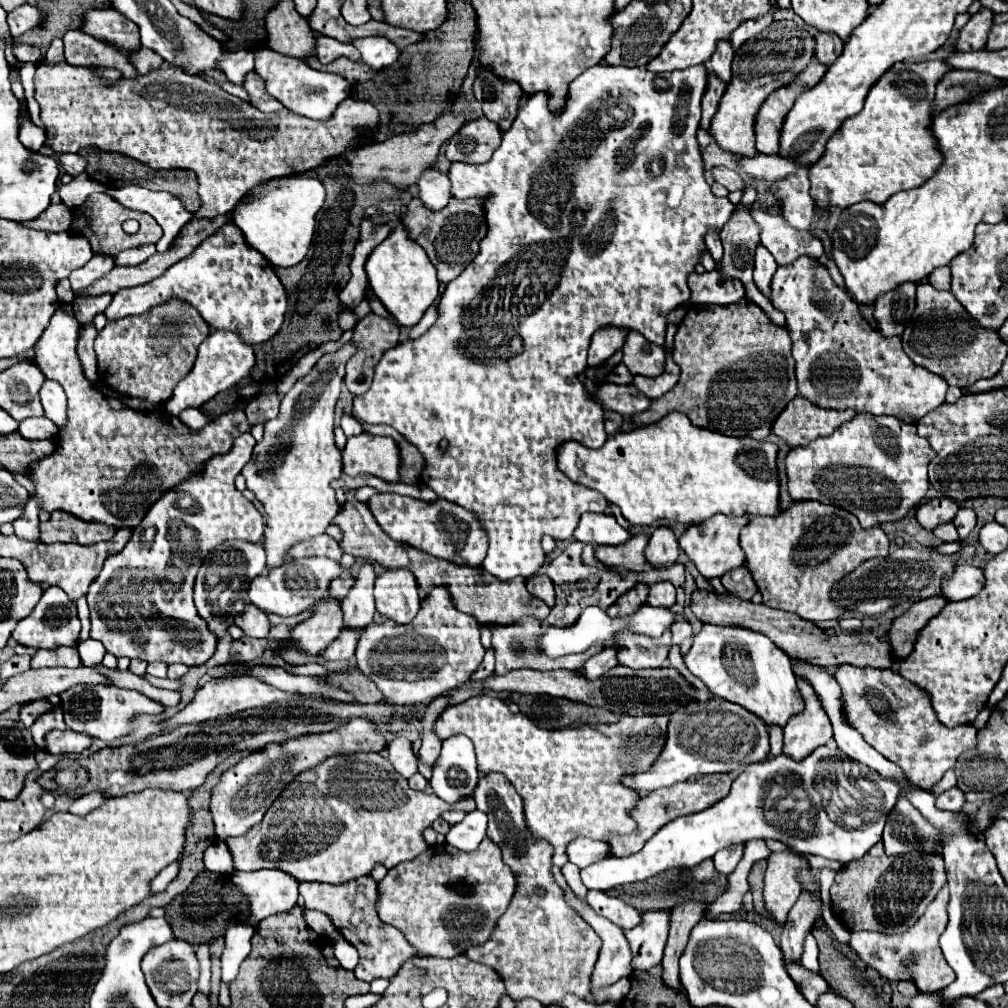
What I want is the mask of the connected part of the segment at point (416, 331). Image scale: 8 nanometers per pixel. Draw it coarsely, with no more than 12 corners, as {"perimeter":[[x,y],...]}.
{"perimeter":[[438,304],[427,309],[420,322],[411,328],[409,338],[421,336],[439,316]]}

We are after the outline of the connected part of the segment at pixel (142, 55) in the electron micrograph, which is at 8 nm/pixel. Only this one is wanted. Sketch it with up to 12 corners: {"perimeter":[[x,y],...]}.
{"perimeter":[[147,48],[133,52],[129,62],[137,72],[163,66],[161,56]]}

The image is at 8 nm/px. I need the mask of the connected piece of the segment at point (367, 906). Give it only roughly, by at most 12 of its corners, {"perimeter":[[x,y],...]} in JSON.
{"perimeter":[[301,882],[359,952],[355,976],[391,978],[415,948],[375,910],[377,882]]}

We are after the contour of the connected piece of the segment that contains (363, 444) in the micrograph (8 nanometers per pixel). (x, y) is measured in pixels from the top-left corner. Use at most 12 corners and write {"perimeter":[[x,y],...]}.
{"perimeter":[[361,432],[343,448],[345,474],[397,482],[399,448]]}

